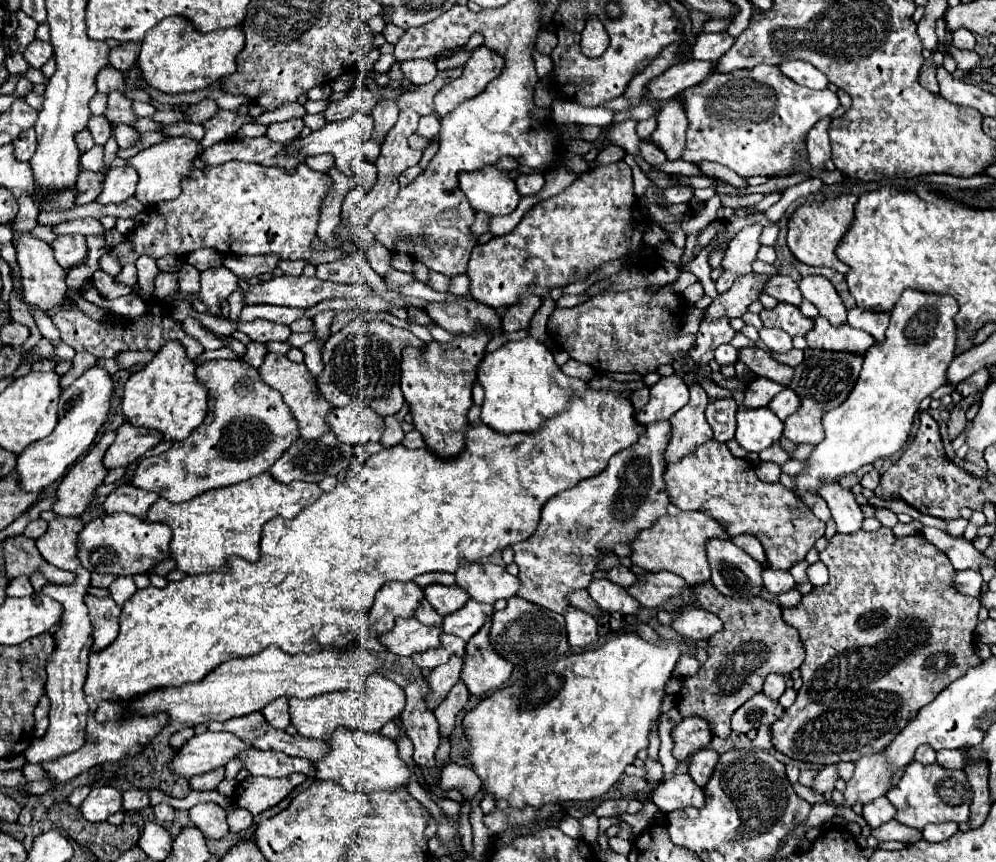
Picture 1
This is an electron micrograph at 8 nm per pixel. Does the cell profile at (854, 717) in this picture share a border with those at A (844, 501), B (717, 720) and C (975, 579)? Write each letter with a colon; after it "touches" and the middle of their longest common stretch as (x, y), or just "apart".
A: touches (849, 532)
B: touches (798, 635)
C: touches (960, 591)

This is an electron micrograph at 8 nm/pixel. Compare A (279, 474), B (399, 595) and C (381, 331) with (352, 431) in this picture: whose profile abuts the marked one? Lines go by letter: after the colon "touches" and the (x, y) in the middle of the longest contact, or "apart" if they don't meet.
A: touches (340, 442)
B: apart
C: touches (361, 403)

